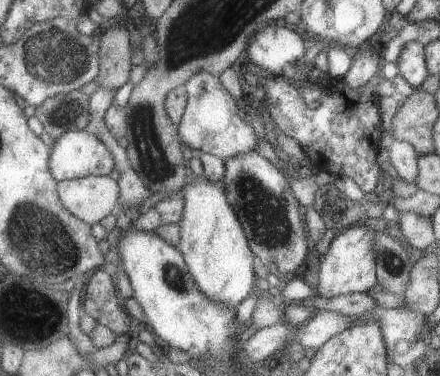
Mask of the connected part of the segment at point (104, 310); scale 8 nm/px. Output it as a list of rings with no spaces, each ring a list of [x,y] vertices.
[[[98,270],[92,276],[83,307],[86,314],[111,329],[120,339],[131,329],[132,316],[119,305],[115,283],[107,271]]]

